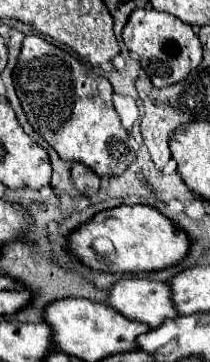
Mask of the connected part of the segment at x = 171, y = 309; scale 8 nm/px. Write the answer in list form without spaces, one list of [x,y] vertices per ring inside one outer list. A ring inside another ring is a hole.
[[[123,279],[111,287],[107,305],[129,319],[159,327],[167,319],[177,319],[177,307],[171,299],[171,287],[151,279]]]

